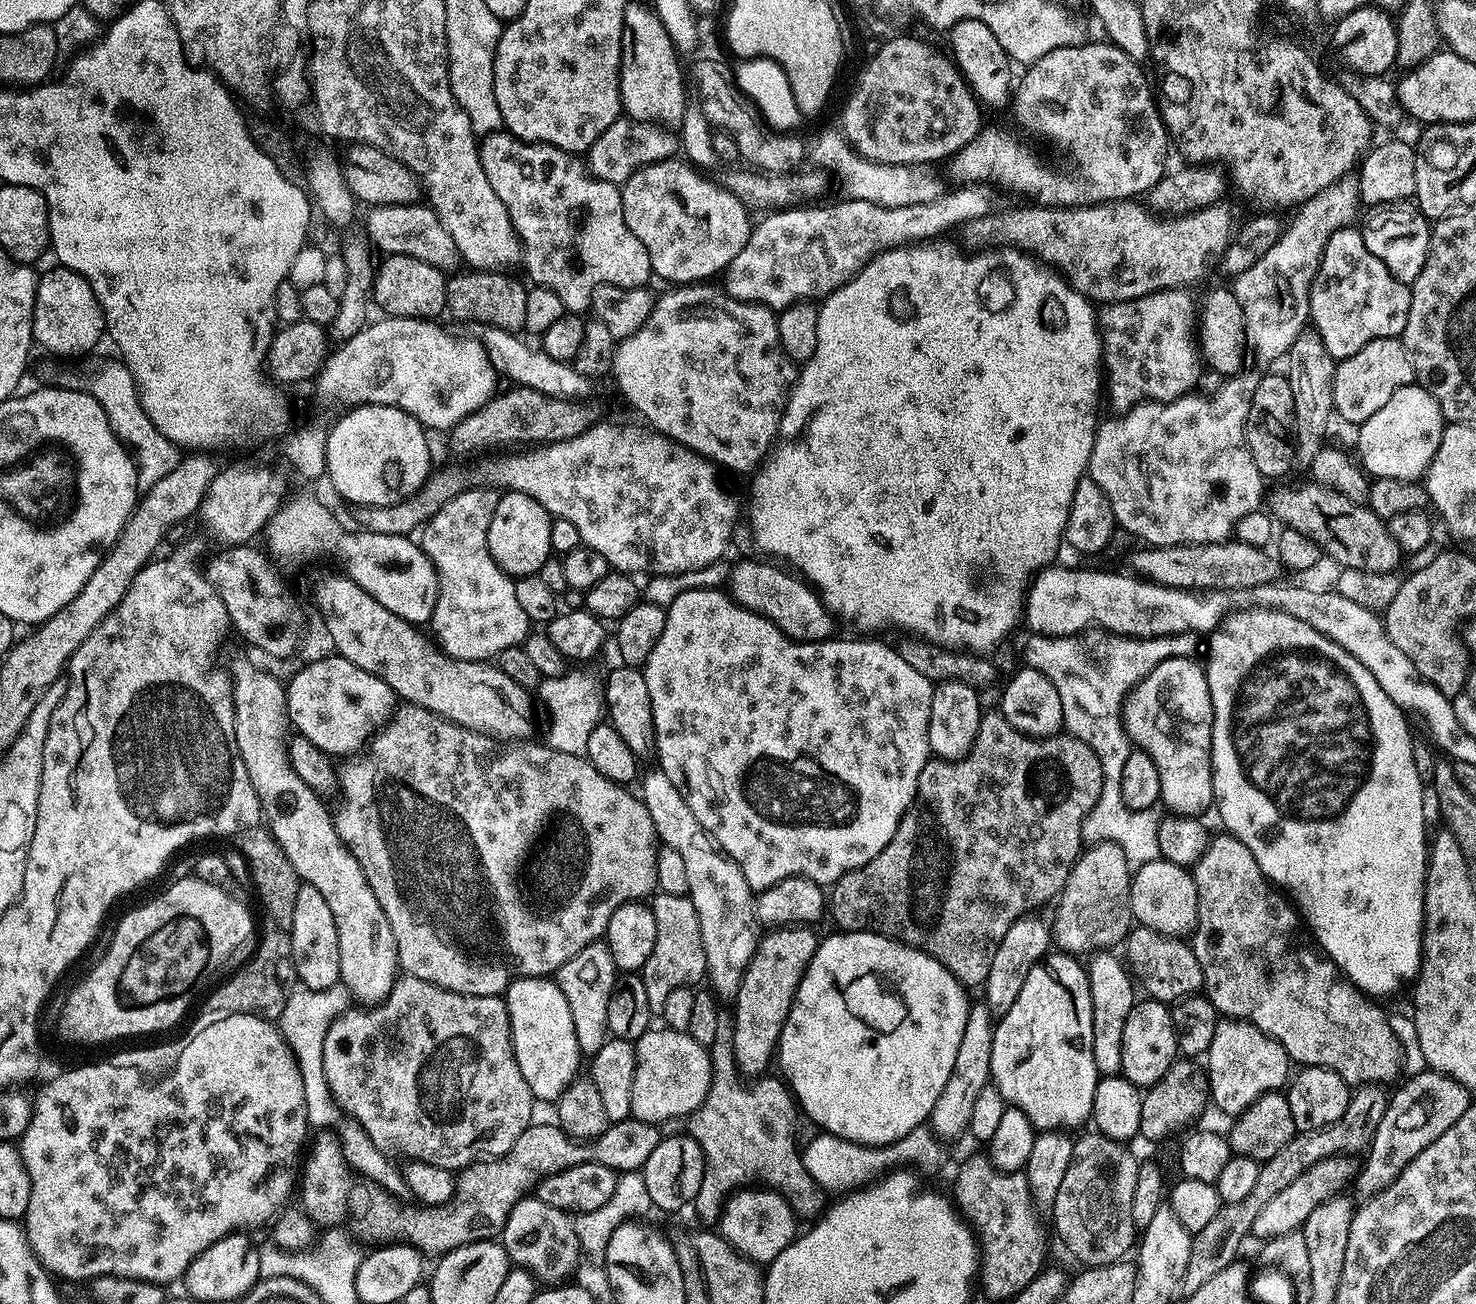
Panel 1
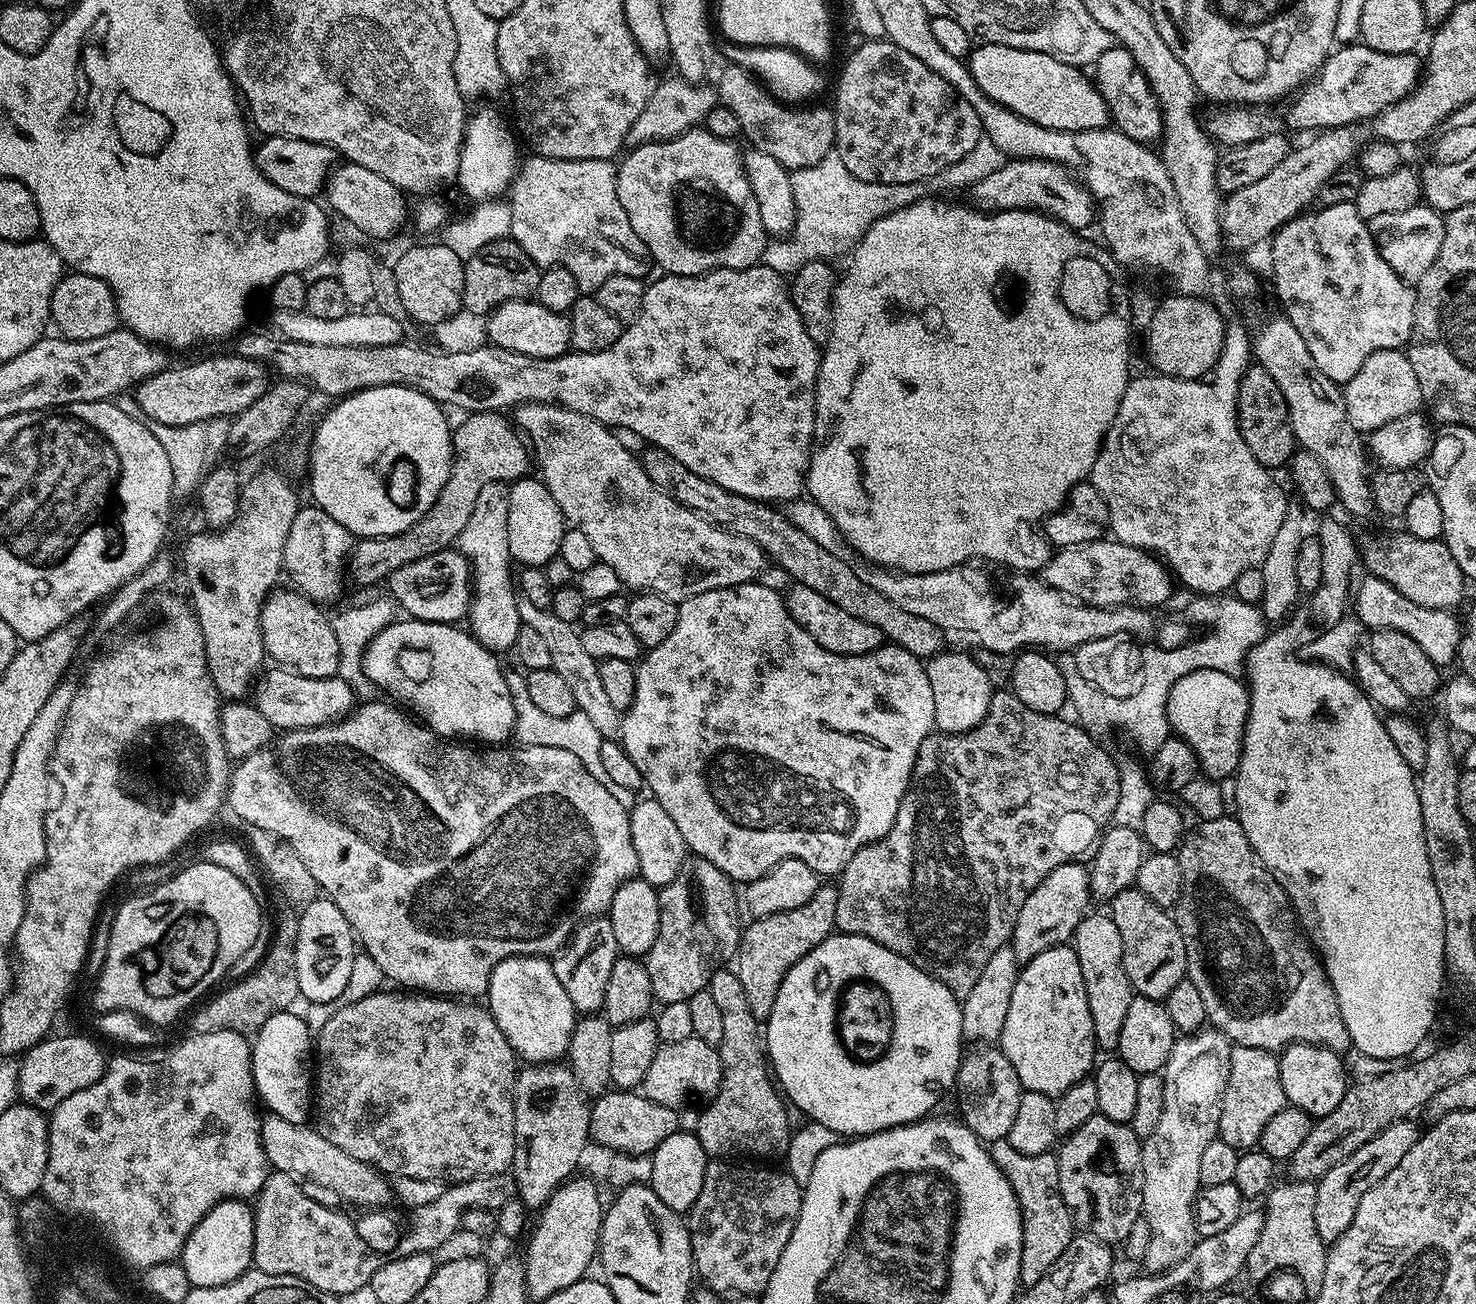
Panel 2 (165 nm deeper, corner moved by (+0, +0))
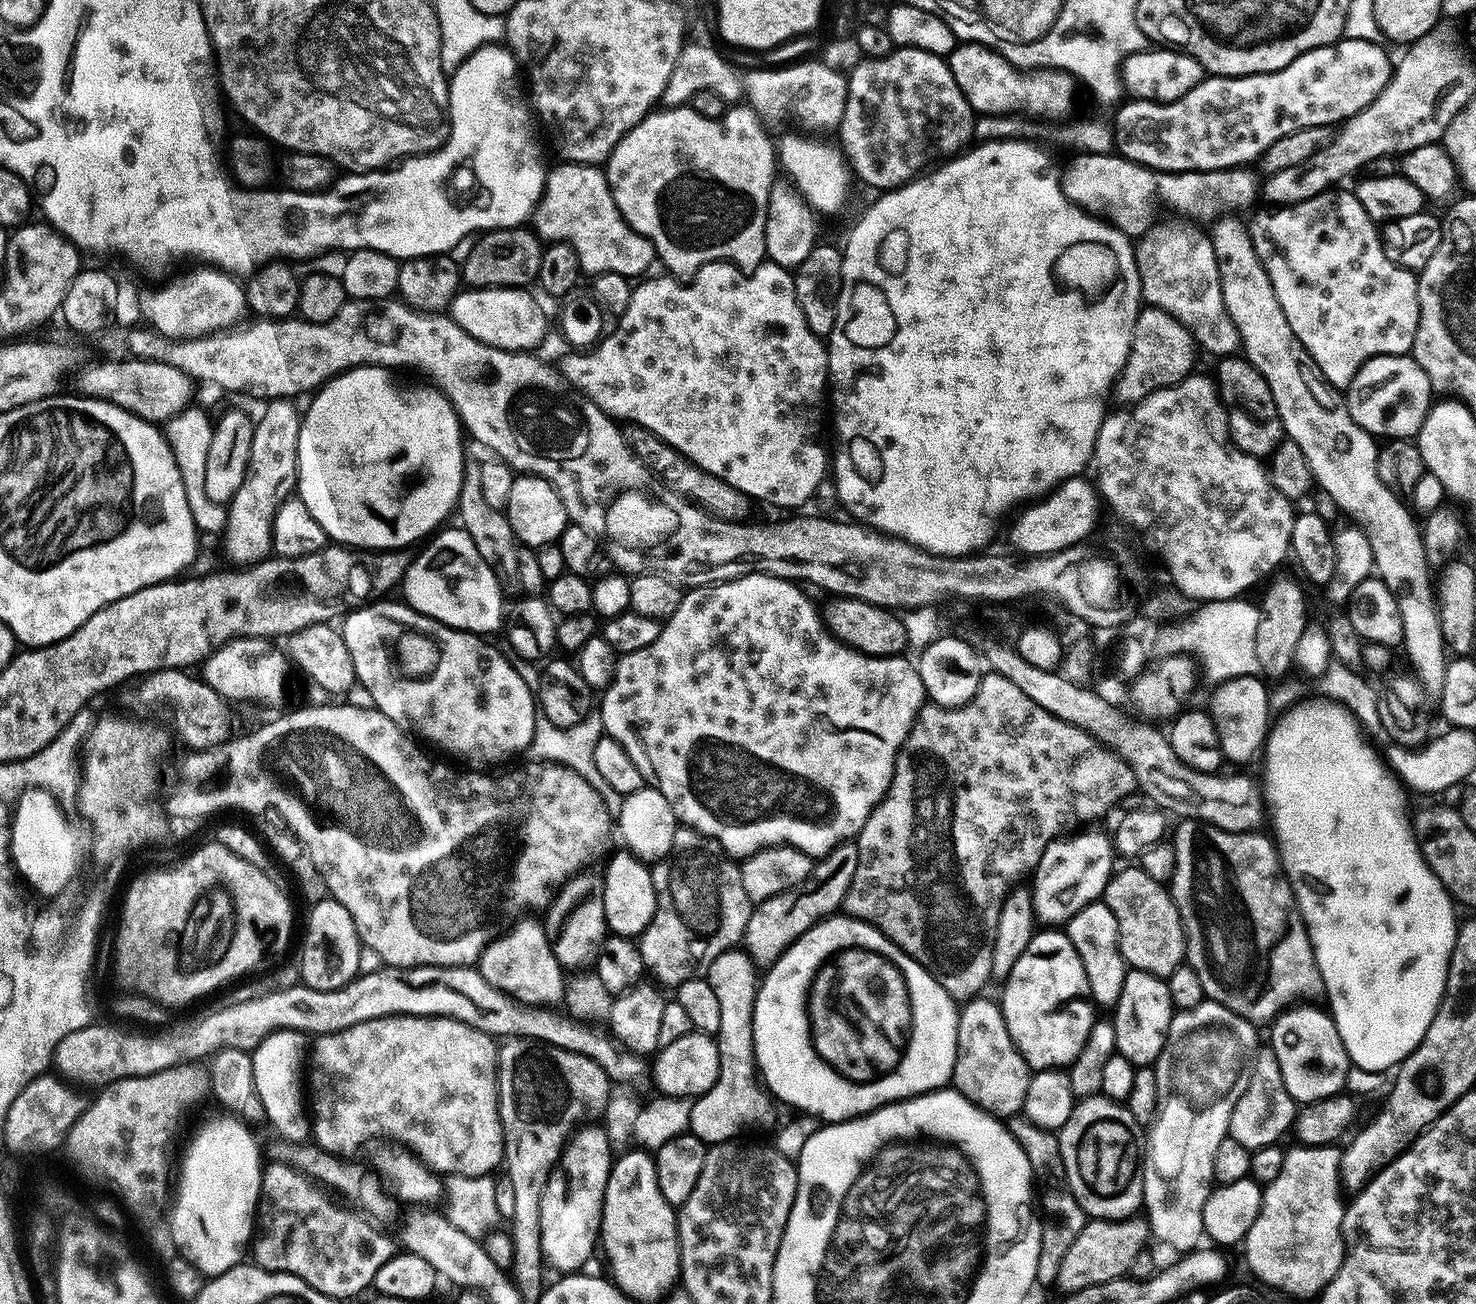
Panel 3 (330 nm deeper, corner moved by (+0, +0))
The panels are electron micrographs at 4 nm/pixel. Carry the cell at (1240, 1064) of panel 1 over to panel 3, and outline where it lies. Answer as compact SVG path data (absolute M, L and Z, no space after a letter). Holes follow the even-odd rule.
M1261 1047L1256 1053L1254 1074L1250 1078L1250 1086L1246 1086L1246 1094L1238 1100L1238 1106L1230 1114L1228 1135L1233 1136L1242 1146L1255 1150L1262 1146L1277 1143L1284 1131L1293 1127L1298 1105L1286 1090L1286 1082L1282 1082L1282 1070L1278 1070L1278 1058L1271 1047Z

